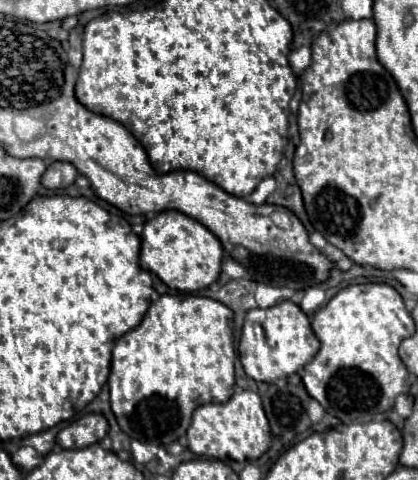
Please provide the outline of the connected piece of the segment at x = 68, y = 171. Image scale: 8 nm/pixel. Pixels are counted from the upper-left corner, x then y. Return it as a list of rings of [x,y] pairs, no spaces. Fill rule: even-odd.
[[[51,162],[47,172],[43,174],[43,186],[45,188],[67,188],[75,182],[77,170],[69,162]]]

